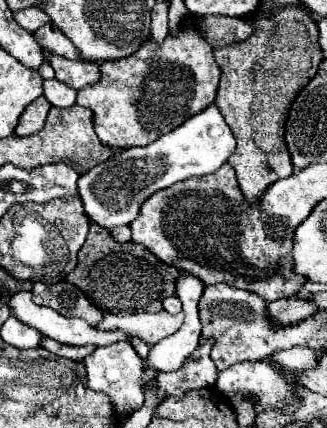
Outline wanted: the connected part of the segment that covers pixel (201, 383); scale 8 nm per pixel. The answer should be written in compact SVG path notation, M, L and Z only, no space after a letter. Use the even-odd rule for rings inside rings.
M214 340L200 342L190 360L186 360L186 366L178 368L178 372L158 372L158 402L166 396L182 396L188 390L200 390L214 386L216 382L216 366L210 358L210 350L214 346Z

